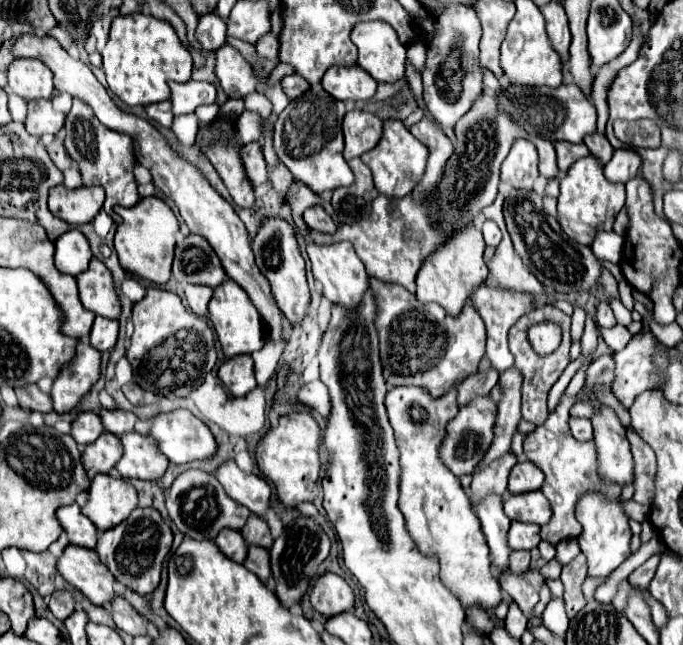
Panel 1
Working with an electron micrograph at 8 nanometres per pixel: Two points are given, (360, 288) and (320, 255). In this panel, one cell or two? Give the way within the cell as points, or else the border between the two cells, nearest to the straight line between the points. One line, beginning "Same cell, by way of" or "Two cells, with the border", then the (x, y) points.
Same cell, by way of (325, 261)

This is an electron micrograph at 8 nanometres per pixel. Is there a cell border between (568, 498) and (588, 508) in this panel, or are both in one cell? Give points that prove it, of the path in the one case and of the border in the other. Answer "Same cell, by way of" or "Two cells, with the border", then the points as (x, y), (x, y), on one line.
Two cells, with the border (577, 539), (583, 532), (583, 528), (576, 518), (575, 511), (578, 502), (584, 494), (597, 492), (605, 495), (611, 501), (620, 499)

